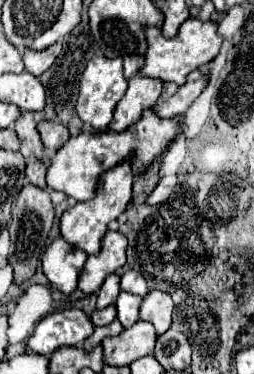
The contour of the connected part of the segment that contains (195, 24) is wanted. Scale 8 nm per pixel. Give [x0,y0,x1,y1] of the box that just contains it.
[142,18,224,86]

